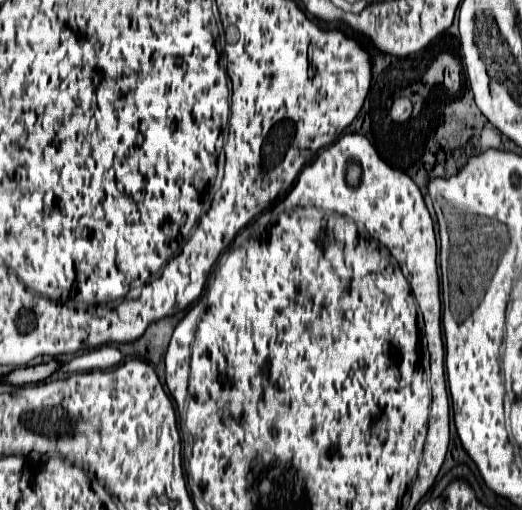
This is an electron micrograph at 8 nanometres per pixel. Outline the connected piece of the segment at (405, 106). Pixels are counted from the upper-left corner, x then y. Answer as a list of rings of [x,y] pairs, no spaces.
[[[398,97],[398,101],[394,101],[394,105],[390,107],[390,117],[396,123],[406,121],[410,117],[410,113],[412,113],[412,103],[406,97]]]

